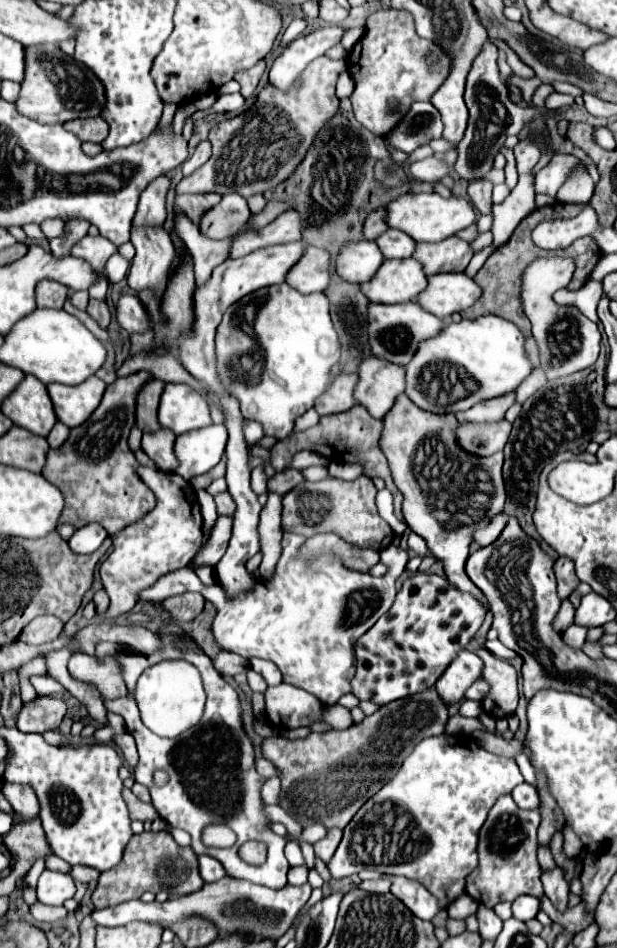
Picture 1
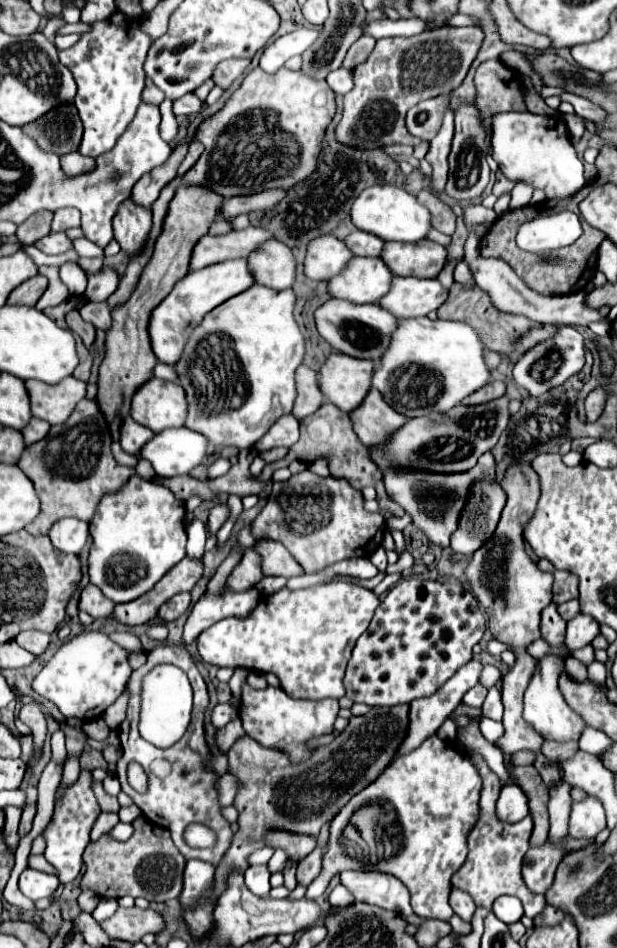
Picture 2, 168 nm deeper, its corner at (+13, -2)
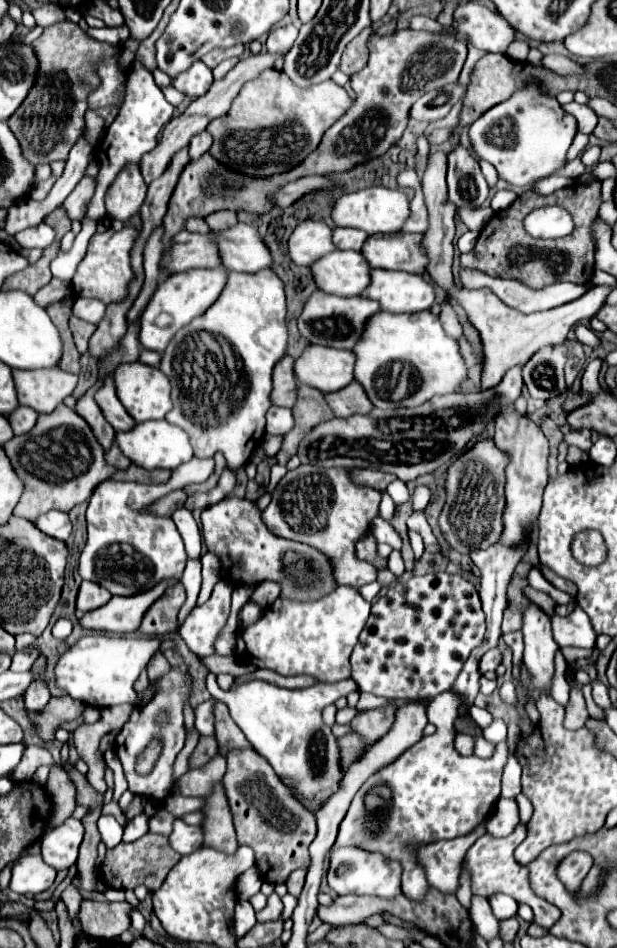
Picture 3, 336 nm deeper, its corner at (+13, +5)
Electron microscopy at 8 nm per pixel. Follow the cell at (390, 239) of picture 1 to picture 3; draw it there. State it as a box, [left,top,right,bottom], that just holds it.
[334,228,368,250]

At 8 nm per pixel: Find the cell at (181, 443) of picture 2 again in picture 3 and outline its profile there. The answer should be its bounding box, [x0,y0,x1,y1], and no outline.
[116,420,192,470]

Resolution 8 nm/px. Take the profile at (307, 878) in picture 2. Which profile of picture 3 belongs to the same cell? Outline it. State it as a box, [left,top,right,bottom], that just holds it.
[288,870,306,898]

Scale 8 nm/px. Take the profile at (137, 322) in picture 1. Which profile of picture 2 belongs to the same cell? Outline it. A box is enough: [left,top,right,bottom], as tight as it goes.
[80,301,112,331]

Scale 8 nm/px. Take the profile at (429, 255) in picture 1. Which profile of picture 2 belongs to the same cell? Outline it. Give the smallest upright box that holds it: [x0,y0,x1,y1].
[382,239,448,277]

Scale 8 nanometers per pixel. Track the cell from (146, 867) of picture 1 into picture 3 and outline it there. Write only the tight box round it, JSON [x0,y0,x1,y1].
[100,834,180,890]

